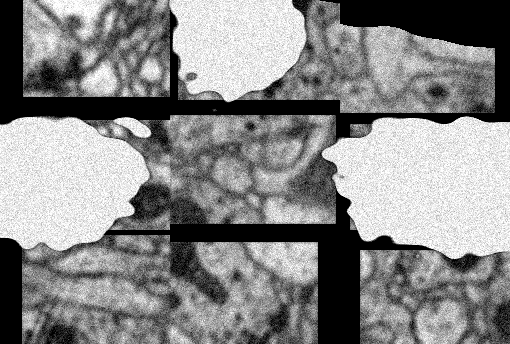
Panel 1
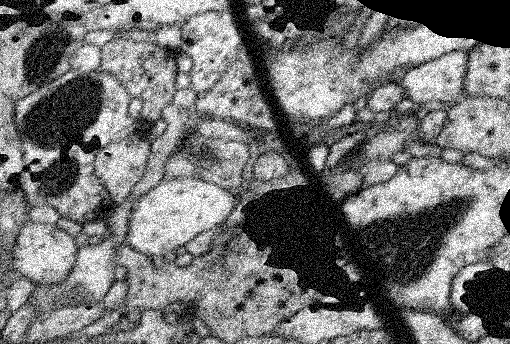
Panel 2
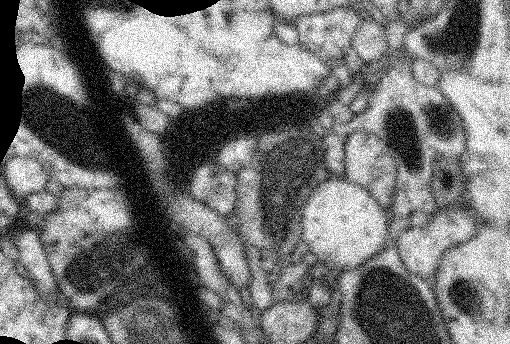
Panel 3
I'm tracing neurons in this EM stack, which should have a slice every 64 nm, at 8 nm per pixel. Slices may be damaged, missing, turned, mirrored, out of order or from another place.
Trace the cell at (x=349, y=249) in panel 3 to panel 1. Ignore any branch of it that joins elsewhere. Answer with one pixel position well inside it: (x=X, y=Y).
(x=294, y=252)

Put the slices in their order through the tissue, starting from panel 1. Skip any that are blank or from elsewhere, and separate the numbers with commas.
1, 2, 3

